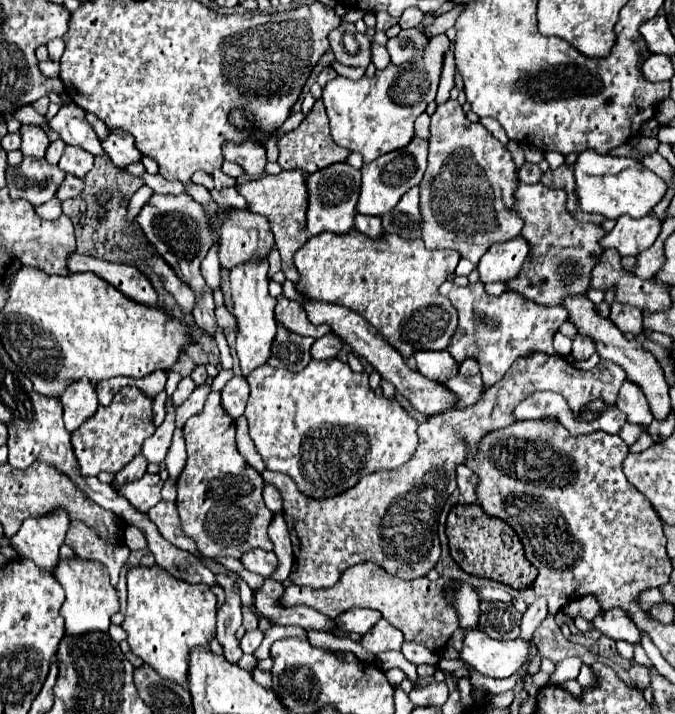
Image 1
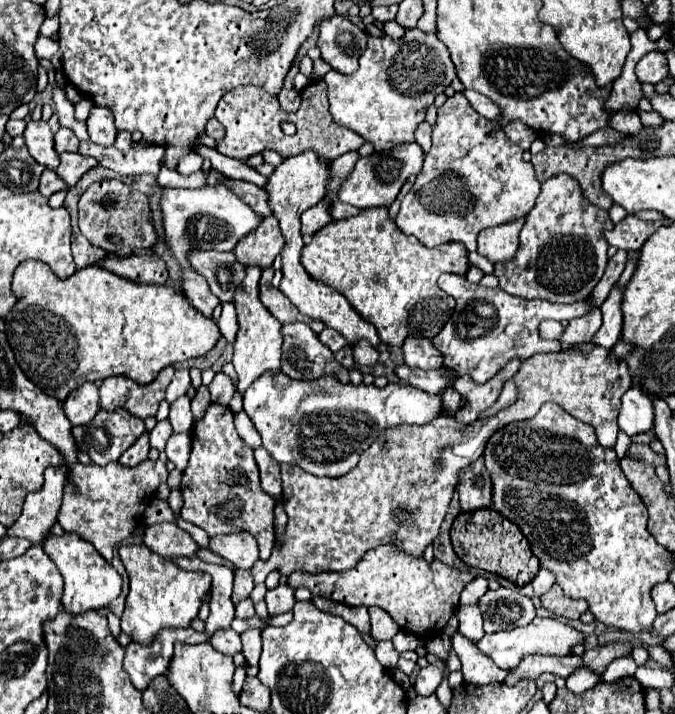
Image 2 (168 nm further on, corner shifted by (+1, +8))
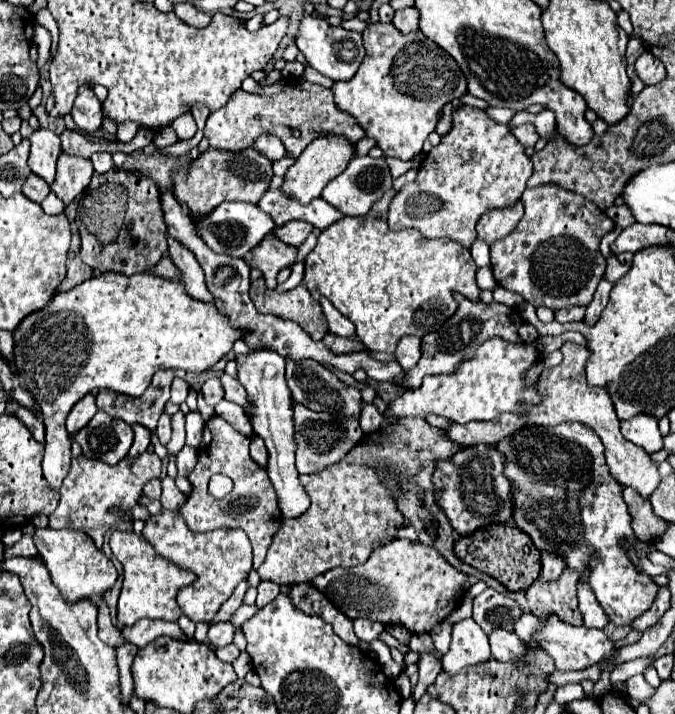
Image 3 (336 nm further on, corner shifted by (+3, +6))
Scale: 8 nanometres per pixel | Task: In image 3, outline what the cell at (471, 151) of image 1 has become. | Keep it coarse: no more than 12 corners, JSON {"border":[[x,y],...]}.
{"border":[[453,109],[391,201],[389,229],[471,249],[513,207],[531,159],[507,125]]}

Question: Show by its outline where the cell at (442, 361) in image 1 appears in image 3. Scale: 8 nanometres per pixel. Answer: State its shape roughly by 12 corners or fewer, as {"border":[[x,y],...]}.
{"border":[[401,337],[395,357],[405,371],[421,359],[421,339]]}

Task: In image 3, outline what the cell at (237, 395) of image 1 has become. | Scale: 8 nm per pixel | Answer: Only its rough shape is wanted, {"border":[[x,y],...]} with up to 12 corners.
{"border":[[219,377],[203,383],[203,397],[211,407],[225,397]]}

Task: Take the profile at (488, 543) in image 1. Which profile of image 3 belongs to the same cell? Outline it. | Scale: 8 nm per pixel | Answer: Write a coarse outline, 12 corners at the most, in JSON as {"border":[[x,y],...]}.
{"border":[[513,525],[459,537],[463,563],[509,591],[539,577],[541,553]]}

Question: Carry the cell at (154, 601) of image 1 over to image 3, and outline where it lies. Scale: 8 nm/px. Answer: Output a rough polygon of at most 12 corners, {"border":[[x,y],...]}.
{"border":[[113,531],[123,565],[117,619],[177,621],[195,575],[159,557],[143,535]]}

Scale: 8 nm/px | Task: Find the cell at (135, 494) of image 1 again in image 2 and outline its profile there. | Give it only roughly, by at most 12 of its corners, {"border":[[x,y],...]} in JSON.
{"border":[[75,463],[57,523],[111,563],[169,471]]}

